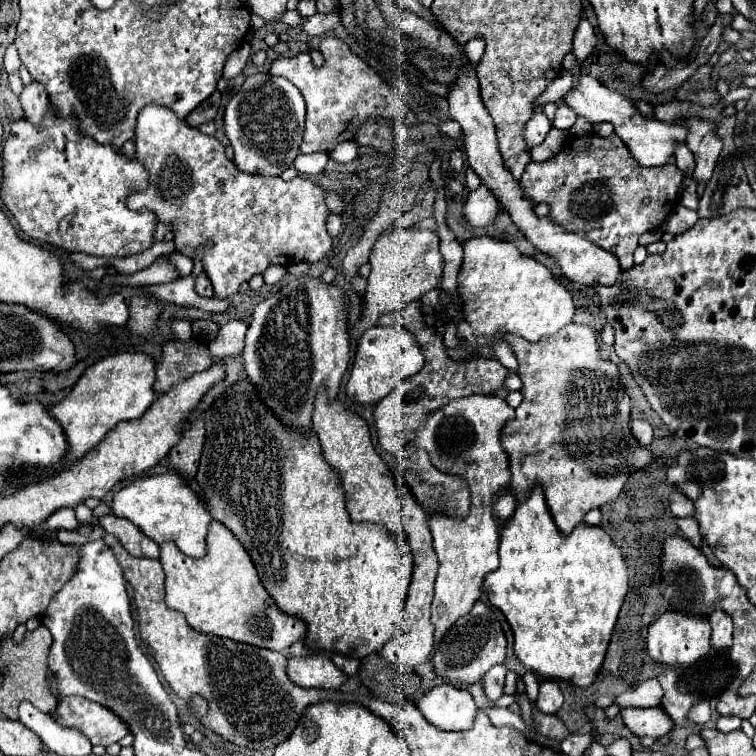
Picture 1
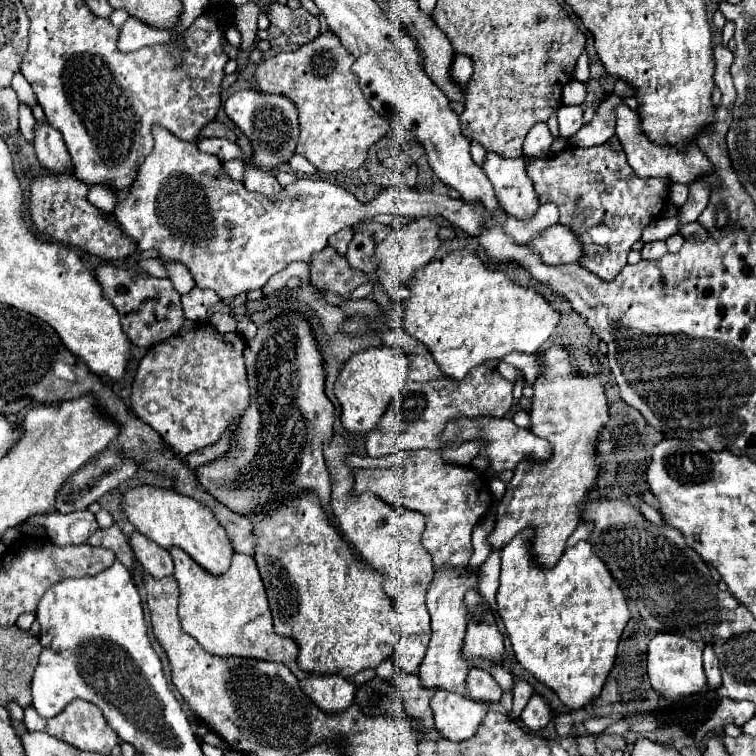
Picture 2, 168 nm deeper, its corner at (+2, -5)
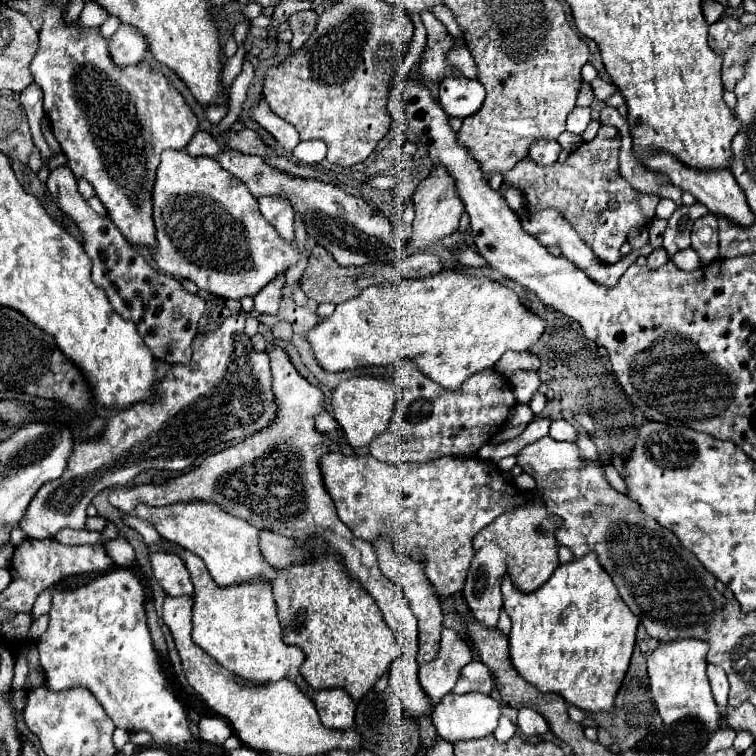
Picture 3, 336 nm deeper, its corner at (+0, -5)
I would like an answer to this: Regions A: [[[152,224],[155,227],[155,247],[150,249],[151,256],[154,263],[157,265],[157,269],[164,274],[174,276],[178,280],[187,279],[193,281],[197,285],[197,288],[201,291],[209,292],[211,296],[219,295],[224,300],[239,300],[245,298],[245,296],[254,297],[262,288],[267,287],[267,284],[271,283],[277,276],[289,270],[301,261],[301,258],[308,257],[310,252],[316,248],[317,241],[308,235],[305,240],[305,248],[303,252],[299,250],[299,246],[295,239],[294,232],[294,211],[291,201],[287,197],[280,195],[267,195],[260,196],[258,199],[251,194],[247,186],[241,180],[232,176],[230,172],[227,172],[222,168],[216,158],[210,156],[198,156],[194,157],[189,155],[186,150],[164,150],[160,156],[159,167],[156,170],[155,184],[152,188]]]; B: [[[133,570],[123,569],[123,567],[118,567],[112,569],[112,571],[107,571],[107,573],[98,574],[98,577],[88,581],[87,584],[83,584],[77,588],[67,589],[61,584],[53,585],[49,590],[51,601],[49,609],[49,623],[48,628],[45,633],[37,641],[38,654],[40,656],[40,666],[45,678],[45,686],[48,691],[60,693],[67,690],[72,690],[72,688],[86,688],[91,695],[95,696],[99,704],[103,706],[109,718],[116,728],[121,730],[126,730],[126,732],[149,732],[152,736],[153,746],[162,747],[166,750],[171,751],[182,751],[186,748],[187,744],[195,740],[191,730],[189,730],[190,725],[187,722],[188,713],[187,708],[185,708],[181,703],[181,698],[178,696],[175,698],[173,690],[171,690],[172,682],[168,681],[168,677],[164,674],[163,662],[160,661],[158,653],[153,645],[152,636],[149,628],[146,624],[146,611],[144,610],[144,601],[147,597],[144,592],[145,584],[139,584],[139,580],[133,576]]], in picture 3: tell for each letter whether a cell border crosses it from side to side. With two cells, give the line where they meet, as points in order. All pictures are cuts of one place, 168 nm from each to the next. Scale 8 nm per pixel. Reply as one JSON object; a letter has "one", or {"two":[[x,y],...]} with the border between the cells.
{"A":{"two":[[258,199],[257,205],[260,213],[283,237],[293,241]]},"B":"one"}

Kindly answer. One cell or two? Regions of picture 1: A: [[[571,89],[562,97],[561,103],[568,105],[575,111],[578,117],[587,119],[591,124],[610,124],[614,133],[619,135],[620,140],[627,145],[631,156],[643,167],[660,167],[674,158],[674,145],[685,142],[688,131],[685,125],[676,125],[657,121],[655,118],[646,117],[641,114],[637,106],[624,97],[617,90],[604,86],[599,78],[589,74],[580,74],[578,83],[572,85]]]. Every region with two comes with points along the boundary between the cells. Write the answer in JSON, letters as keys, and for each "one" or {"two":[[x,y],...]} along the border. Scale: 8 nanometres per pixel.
{"A":"one"}

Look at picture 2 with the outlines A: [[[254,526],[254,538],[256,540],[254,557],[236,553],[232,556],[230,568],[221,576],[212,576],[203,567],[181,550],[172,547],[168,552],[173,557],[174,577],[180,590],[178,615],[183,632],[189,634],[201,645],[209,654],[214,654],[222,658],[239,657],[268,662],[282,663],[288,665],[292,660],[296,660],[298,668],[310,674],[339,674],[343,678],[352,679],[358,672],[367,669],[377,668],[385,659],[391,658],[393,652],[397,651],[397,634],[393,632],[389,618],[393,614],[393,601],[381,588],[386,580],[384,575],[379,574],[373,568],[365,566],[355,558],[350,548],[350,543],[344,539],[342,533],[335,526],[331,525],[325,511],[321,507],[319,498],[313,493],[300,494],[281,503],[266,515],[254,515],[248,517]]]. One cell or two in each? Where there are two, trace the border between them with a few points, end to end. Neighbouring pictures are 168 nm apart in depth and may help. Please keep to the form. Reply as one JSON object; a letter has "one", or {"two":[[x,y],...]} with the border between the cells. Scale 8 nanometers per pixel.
{"A":{"two":[[254,557],[267,596],[273,629],[276,633],[289,637],[296,644],[296,659]]}}

